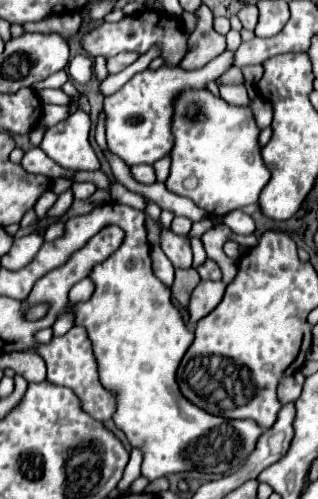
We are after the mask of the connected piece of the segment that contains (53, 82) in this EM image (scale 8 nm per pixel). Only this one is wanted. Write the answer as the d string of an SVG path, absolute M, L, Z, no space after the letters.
M60 70L60 72L52 74L50 78L46 78L46 80L38 82L38 84L34 84L32 88L34 88L34 90L42 90L42 88L62 88L62 84L66 82L66 78L68 78L66 70Z

